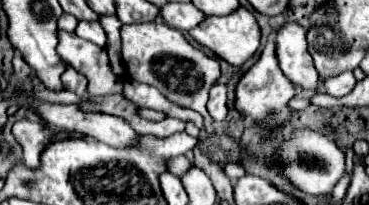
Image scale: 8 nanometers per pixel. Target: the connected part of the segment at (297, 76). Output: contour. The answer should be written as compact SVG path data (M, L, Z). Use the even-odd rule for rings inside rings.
M284 23L276 31L276 59L280 63L282 73L294 83L306 89L316 89L320 85L320 77L314 69L312 57L308 53L306 27L300 23Z

